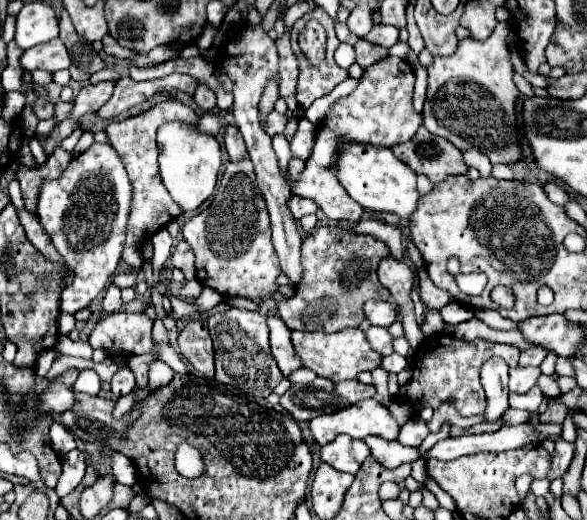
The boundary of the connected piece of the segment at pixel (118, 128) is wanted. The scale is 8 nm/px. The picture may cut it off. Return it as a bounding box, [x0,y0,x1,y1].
[106,99,198,271]

